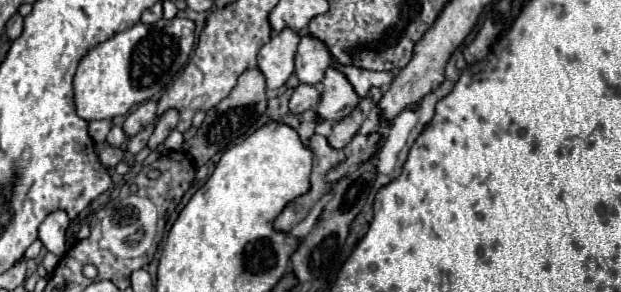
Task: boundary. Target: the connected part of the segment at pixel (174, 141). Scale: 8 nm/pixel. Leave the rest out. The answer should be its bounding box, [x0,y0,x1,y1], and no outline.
[163,129,183,152]

